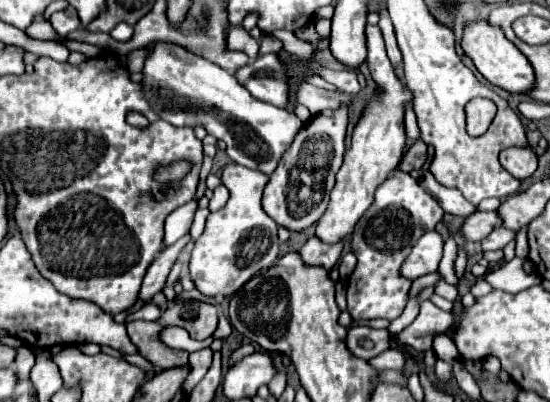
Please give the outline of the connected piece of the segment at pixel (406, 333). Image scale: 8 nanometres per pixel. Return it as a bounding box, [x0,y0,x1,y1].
[396,301,454,351]

